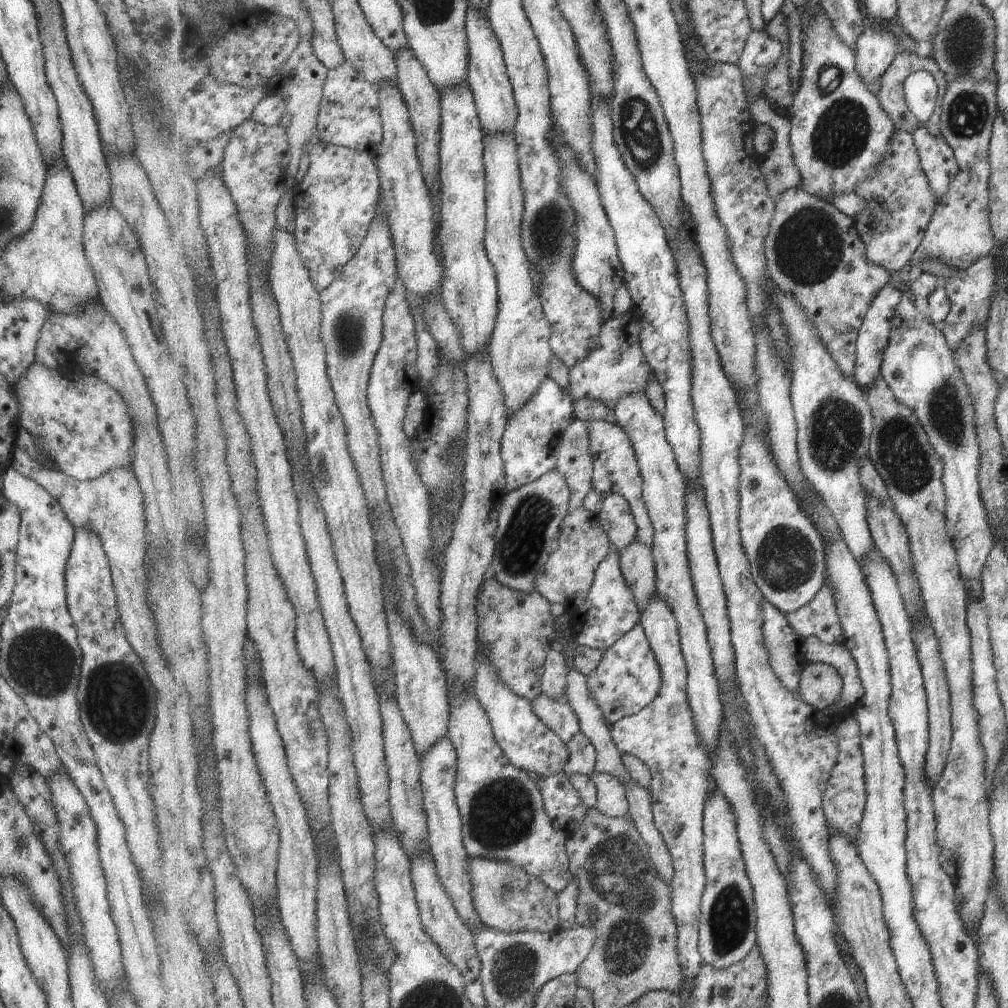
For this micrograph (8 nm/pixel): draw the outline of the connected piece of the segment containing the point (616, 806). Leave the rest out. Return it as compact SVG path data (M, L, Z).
M593 772L591 780L598 789L596 808L613 818L630 815L627 789L619 778L615 778L613 774Z

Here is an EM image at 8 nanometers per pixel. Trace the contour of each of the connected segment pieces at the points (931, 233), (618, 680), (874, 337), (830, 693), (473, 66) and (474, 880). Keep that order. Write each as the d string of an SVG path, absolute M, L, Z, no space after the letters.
M961 76L948 86L943 100L941 130L942 136L954 149L959 174L955 176L951 190L940 199L923 243L909 262L910 266L919 265L923 260L939 260L963 271L975 260L990 255L995 248L987 218L987 180L990 170L987 150L996 115L997 90L992 82Z
M641 624L605 651L605 658L597 670L587 676L587 684L610 726L627 716L638 714L655 702L663 690L663 672Z
M891 284L881 288L881 292L873 300L865 324L863 324L862 330L859 332L858 343L856 344L858 351L855 364L857 366L855 368L855 381L865 390L871 388L871 384L875 382L877 376L882 376L881 368L883 366L884 354L887 352L887 346L889 346L891 330L893 330L893 318L895 318L897 308L899 308L903 298L903 292L893 288Z
M808 662L801 678L802 698L818 710L833 706L843 692L843 680L839 672L824 663Z
M469 6L465 24L467 40L469 40L468 84L475 96L484 135L499 134L499 132L511 134L515 131L517 123L518 106L501 44L499 44L498 37L492 30L487 16L484 16L483 10L477 10L477 8Z
M470 858L469 876L473 904L482 922L501 930L501 932L519 932L519 930L537 930L555 933L559 924L558 894L539 878L531 876L515 862L509 860L487 860L487 858Z

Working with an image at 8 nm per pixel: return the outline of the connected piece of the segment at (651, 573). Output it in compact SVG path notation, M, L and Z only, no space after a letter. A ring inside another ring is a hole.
M635 540L629 544L623 552L617 552L619 566L623 575L635 592L635 600L641 608L641 613L647 608L647 604L658 594L657 580L658 573L654 560L654 553L651 548Z

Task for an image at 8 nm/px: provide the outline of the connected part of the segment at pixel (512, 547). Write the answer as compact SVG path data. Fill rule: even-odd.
M557 469L515 492L507 493L500 509L499 527L494 539L497 549L491 568L495 571L494 578L497 581L527 594L537 590L538 576L551 558L547 547L555 536L560 536L572 496L565 476L561 476Z

